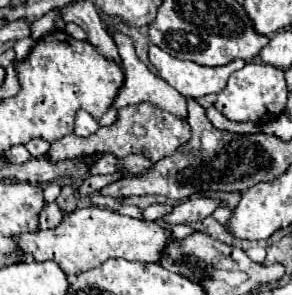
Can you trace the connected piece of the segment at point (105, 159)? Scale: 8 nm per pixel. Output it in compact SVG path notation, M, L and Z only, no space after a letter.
M104 153L94 165L92 165L92 175L104 175L104 173L116 173L116 157L112 153Z

